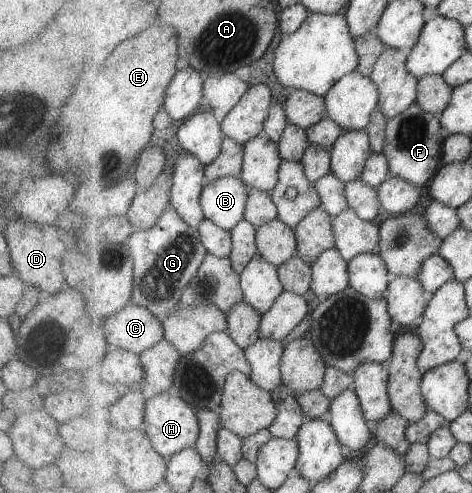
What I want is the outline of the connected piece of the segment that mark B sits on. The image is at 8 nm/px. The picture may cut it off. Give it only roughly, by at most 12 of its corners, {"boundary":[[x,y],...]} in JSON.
{"boundary":[[240,177],[207,183],[205,219],[225,230],[245,217],[249,189]]}

